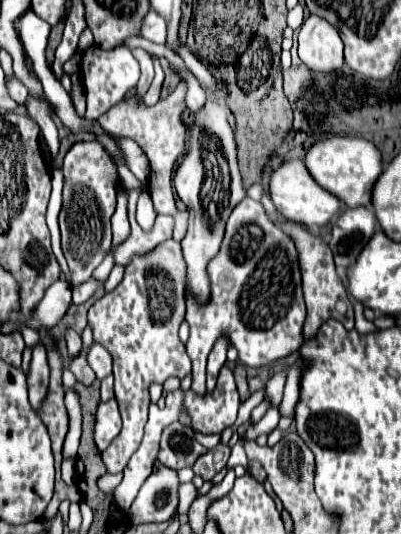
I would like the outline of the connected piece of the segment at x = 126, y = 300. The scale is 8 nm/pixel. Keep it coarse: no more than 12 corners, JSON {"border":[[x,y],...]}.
{"border":[[181,244],[125,266],[87,314],[113,358],[119,436],[103,452],[123,472],[147,422],[149,384],[192,364]]}

